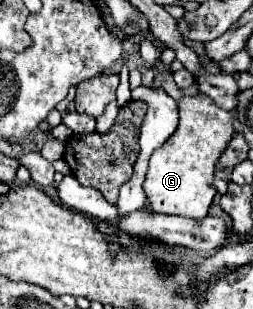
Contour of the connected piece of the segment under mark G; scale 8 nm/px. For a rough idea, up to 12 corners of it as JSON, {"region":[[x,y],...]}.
{"region":[[202,93],[150,157],[156,213],[202,219],[236,129]]}

